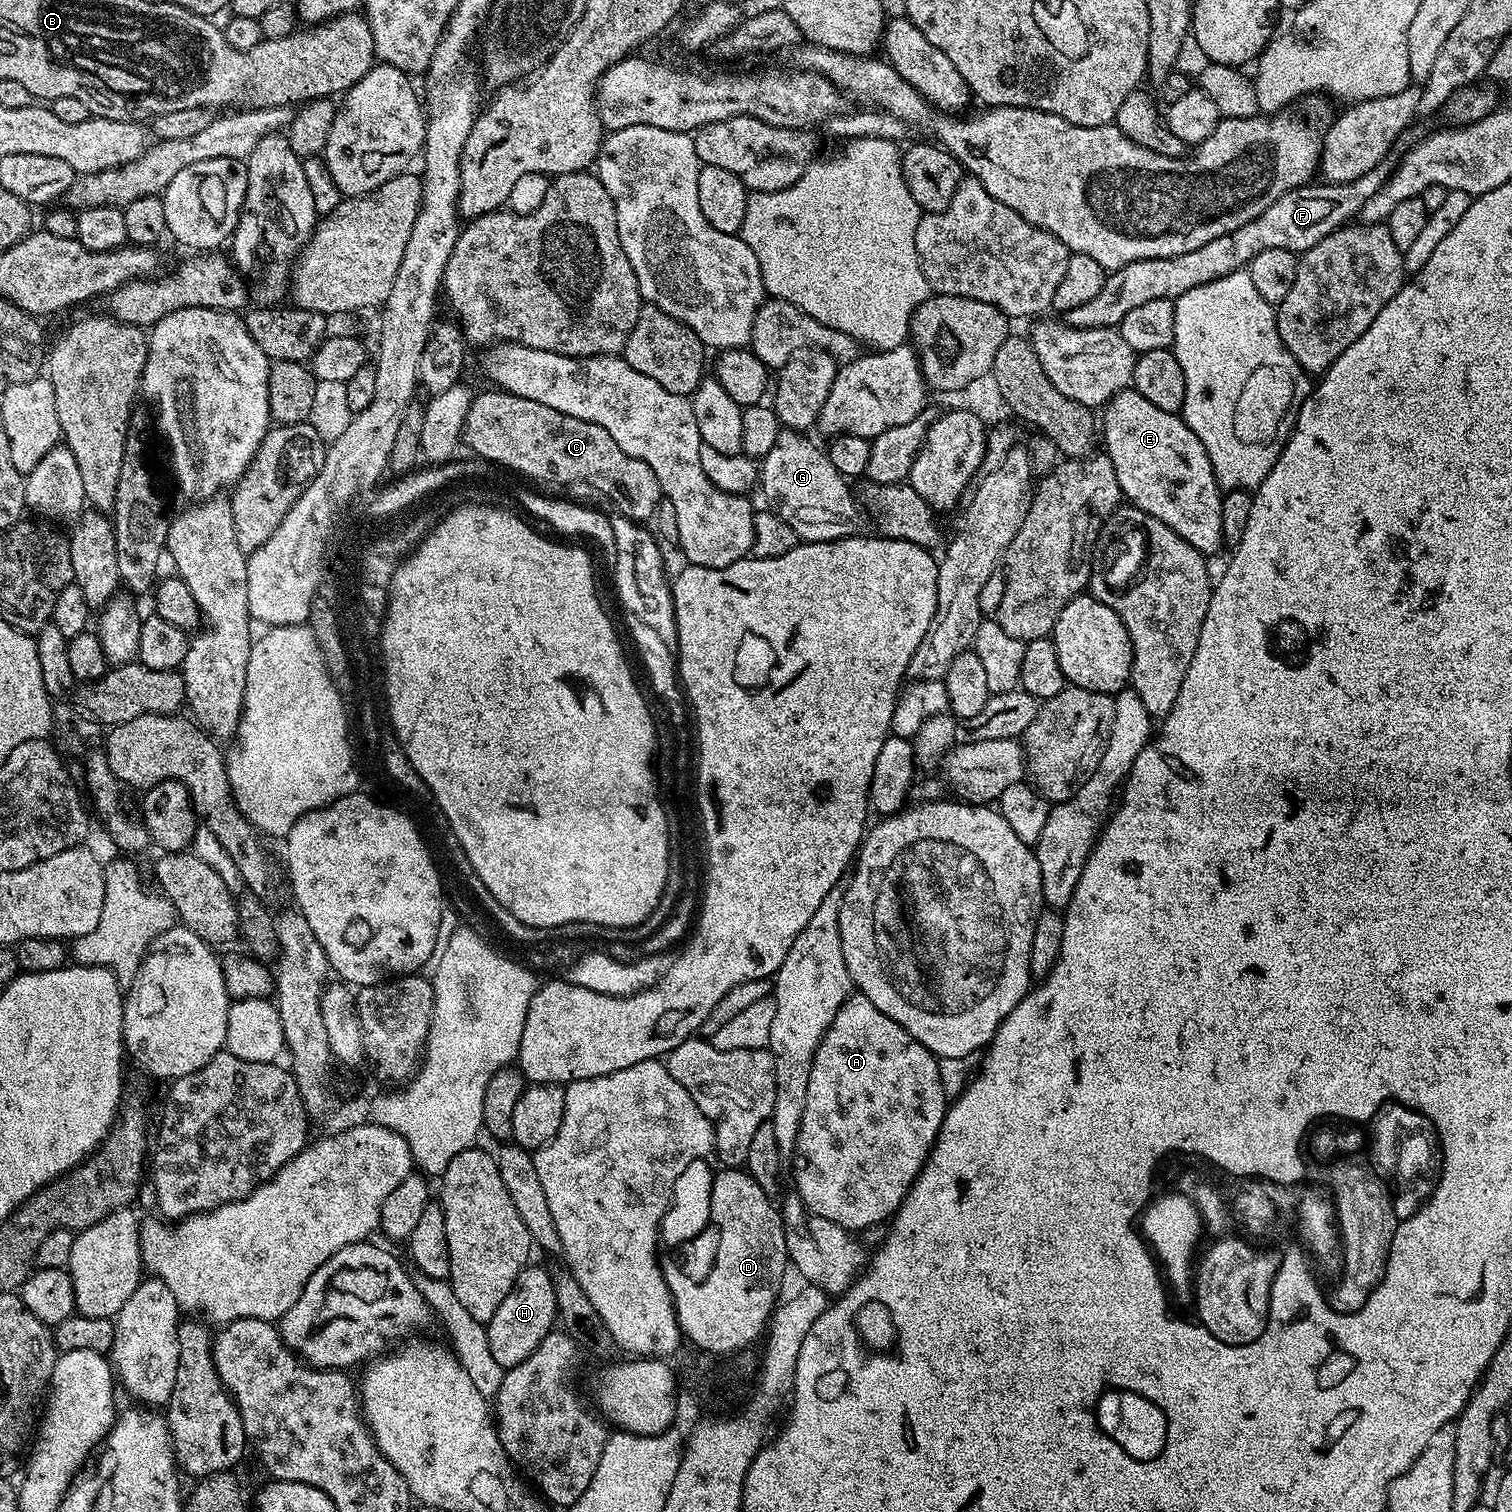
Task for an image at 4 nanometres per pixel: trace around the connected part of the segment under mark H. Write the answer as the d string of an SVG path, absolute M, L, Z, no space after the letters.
M526 1266L518 1274L510 1294L502 1298L502 1306L498 1306L494 1318L490 1318L486 1326L494 1362L498 1362L498 1366L505 1370L518 1366L518 1362L526 1362L526 1358L534 1354L542 1338L546 1338L546 1334L553 1331L558 1320L552 1273L547 1267L545 1269L532 1267Z

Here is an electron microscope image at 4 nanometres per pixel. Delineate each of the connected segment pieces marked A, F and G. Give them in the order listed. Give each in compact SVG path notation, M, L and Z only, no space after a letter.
M859 994L849 996L847 1002L838 1010L838 1014L834 1014L834 1022L830 1022L810 1066L810 1086L806 1086L806 1111L802 1113L802 1126L798 1130L796 1151L790 1160L792 1172L796 1175L795 1195L802 1198L811 1215L821 1216L849 1230L872 1228L883 1220L884 1223L891 1221L900 1209L900 1203L912 1188L912 1183L918 1178L922 1166L928 1161L932 1147L936 1145L949 1103L949 1097L945 1096L942 1090L937 1057L933 1056L930 1050L926 1050L926 1046L922 1046L918 1038L914 1038L905 1028L898 1026L894 1018L886 1018L886 1014L882 1014L882 1010L878 1010L878 1006L870 1002L870 998Z
M1383 162L1345 184L1309 183L1303 188L1282 194L1273 204L1266 206L1258 218L1246 222L1246 226L1238 226L1238 230L1230 230L1230 234L1222 234L1222 238L1214 238L1214 242L1206 242L1206 246L1198 246L1198 250L1170 258L1135 260L1109 271L1104 277L1102 290L1098 290L1097 296L1090 298L1090 302L1067 312L1066 323L1070 328L1116 328L1122 318L1130 314L1130 310L1145 302L1175 301L1176 297L1186 294L1186 290L1194 286L1202 286L1220 276L1247 269L1251 260L1262 254L1262 250L1285 248L1303 254L1310 250L1310 246L1322 242L1322 238L1333 235L1337 231L1335 228L1342 227L1351 216L1359 217L1362 206L1374 198L1389 175L1389 165Z
M781 427L774 446L763 456L758 468L758 488L768 499L767 507L776 512L786 526L794 526L794 534L798 534L801 541L810 544L855 536L861 531L861 505L848 489L849 481L834 470L827 451L808 438L805 433Z

